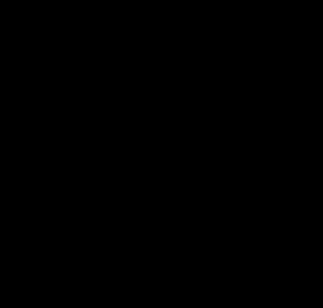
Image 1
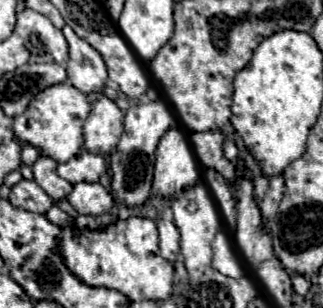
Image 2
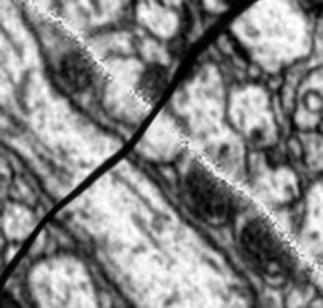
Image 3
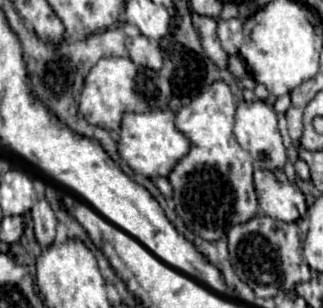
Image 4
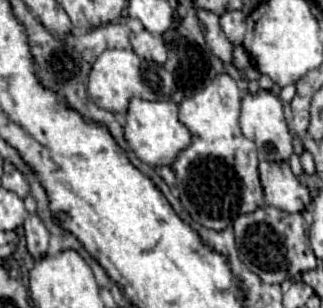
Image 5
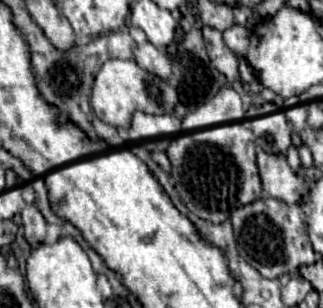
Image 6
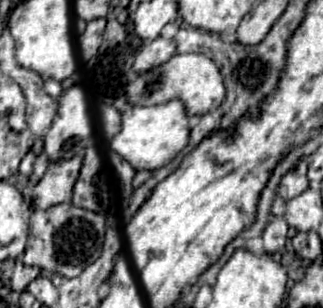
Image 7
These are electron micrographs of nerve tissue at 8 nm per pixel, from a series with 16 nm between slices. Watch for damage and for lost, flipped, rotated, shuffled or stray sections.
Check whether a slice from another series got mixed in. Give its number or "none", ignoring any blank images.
2

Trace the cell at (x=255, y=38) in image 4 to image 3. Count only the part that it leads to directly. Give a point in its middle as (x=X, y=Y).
(x=275, y=24)

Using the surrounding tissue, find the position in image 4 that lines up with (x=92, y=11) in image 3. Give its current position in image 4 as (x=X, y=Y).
(x=87, y=14)

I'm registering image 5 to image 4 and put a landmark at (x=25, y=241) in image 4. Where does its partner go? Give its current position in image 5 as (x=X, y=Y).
(x=18, y=255)

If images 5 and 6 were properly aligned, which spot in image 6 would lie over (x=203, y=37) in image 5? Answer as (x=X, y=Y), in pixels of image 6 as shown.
(x=207, y=52)

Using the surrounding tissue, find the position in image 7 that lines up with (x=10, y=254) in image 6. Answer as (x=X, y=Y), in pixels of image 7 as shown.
(x=301, y=267)

